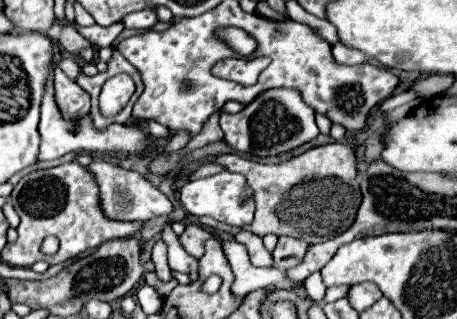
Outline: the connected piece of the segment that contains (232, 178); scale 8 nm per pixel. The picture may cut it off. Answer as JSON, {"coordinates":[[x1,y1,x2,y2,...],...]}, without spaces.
{"coordinates":[[215,174,215,176,187,182,186,187,180,190,180,202,193,216,211,216,219,222,233,224,233,226,249,224,253,220,253,210,255,210,251,188,247,186,241,174]]}

